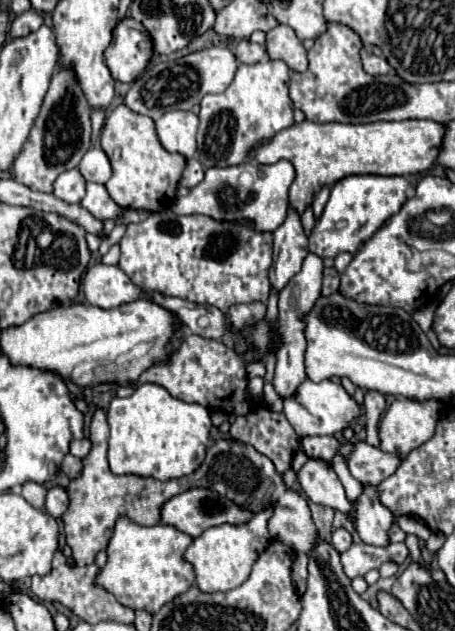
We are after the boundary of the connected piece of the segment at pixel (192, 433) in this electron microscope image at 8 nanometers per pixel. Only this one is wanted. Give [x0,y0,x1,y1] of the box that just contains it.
[108,383,212,481]

